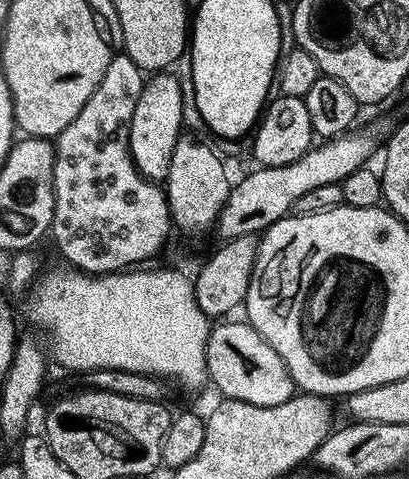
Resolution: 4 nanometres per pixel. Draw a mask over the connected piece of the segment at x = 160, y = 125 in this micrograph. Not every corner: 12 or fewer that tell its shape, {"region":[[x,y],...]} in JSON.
{"region":[[145,78],[130,153],[142,176],[165,182],[183,136],[182,85]]}

